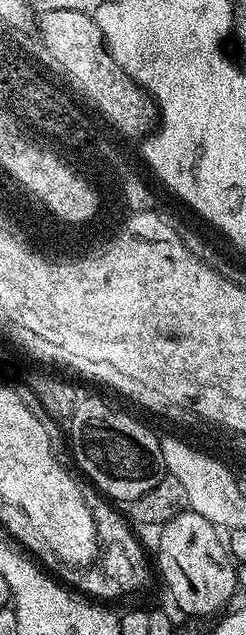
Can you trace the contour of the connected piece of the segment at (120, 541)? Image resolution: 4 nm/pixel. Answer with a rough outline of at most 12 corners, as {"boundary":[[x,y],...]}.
{"boundary":[[103,494],[98,566],[65,570],[63,582],[92,594],[132,595],[150,586],[143,545]]}

